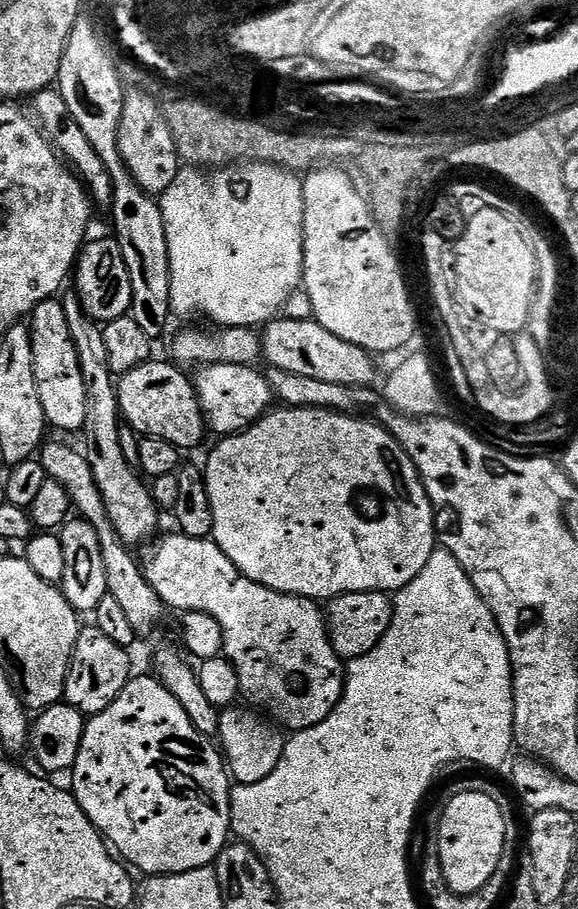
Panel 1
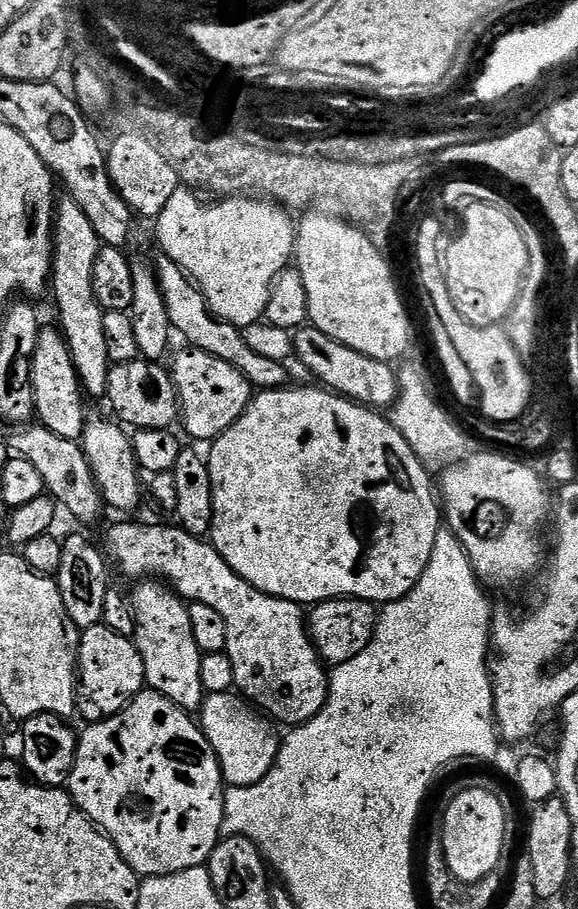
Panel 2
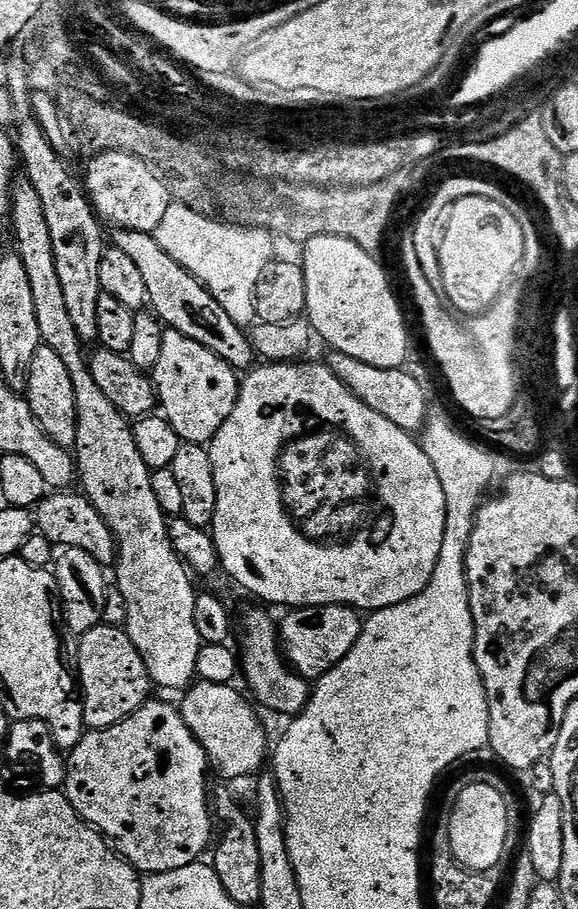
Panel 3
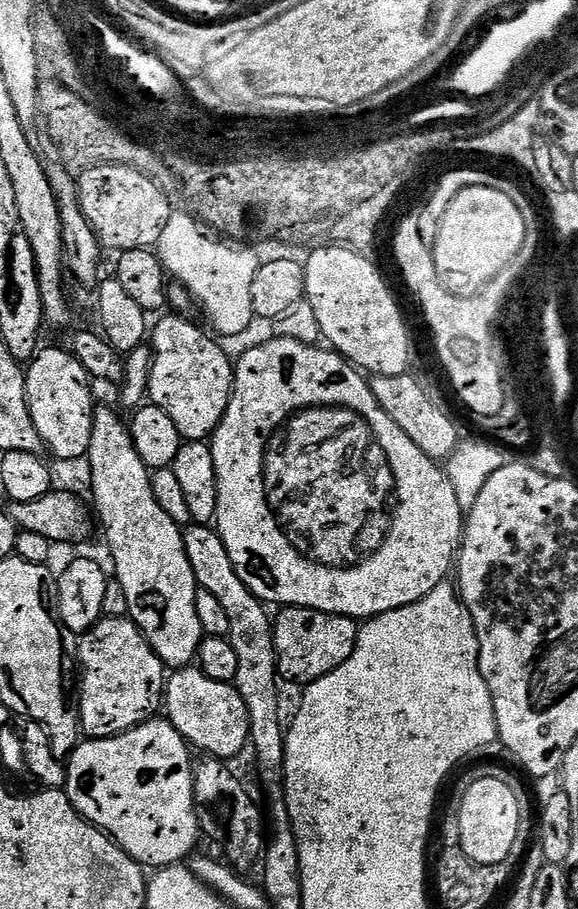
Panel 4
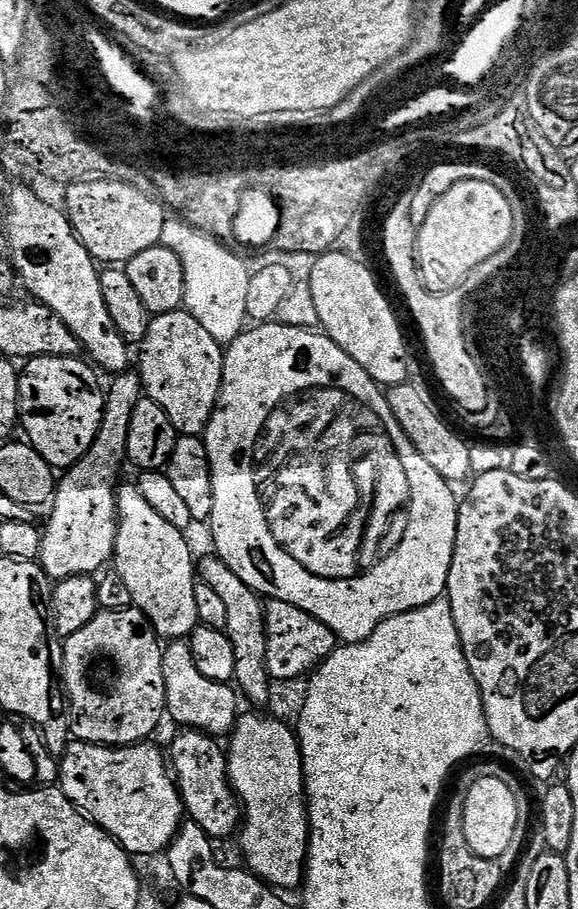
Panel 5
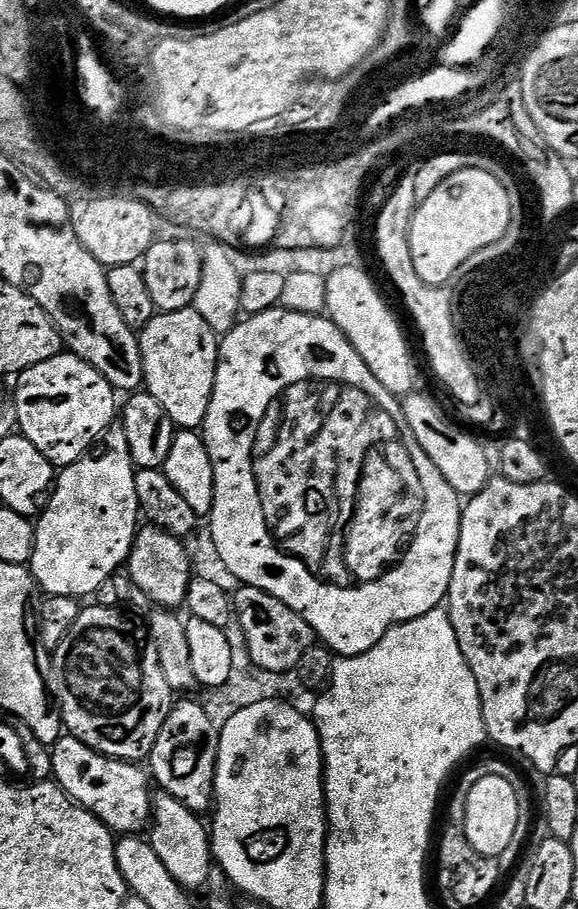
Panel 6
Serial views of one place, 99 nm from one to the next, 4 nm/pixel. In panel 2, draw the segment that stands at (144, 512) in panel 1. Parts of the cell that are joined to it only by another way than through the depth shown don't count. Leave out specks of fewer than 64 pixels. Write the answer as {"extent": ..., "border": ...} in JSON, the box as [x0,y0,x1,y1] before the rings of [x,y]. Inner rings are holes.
{"extent":[50,198,110,397],"border":[[[64,198],[56,206],[54,225],[54,261],[50,277],[50,292],[56,295],[56,308],[60,311],[59,331],[70,350],[74,370],[80,379],[80,387],[89,397],[108,395],[108,369],[110,361],[106,350],[105,309],[100,307],[94,294],[94,266],[102,245],[90,218],[82,214],[82,206],[70,198]]]}

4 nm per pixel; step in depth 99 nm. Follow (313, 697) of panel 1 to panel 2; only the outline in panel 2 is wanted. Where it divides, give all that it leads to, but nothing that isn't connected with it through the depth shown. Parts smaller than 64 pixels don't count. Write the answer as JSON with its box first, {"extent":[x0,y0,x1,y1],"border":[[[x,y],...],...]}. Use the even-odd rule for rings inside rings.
{"extent":[106,524,329,726],"border":[[[116,524],[108,532],[108,548],[106,547],[106,552],[110,557],[111,563],[113,565],[116,563],[126,575],[140,576],[136,578],[159,578],[161,581],[167,582],[172,591],[185,601],[205,603],[206,606],[210,606],[211,609],[218,610],[219,614],[222,614],[222,619],[226,624],[226,644],[224,651],[227,652],[230,662],[234,666],[234,685],[238,689],[239,695],[255,705],[261,713],[267,714],[273,721],[281,720],[282,723],[288,724],[287,726],[295,726],[306,723],[310,718],[314,718],[314,714],[318,714],[318,710],[322,710],[322,706],[328,697],[329,673],[326,671],[325,665],[320,659],[320,653],[317,652],[315,644],[312,643],[311,636],[308,635],[306,612],[301,605],[258,590],[250,582],[246,582],[238,575],[222,558],[222,554],[218,554],[218,550],[212,547],[211,543],[205,542],[199,536],[191,536],[185,528],[179,526],[173,526],[173,528],[171,528],[168,524]]]}

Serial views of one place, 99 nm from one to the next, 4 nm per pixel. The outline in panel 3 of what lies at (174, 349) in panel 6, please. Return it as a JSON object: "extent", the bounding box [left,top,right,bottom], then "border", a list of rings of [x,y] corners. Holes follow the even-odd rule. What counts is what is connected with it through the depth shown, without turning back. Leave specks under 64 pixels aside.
{"extent":[154,330,242,446],"border":[[[168,330],[162,338],[162,355],[154,369],[154,383],[159,411],[174,426],[180,441],[207,446],[222,430],[222,422],[234,414],[242,380],[237,369],[218,358],[218,354],[206,350],[206,346],[198,346],[198,342],[180,332]]]}

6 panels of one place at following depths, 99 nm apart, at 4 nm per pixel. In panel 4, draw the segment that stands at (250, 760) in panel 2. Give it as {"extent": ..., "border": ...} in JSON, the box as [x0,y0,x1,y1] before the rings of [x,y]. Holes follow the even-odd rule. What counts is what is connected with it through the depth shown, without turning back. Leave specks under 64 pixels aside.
{"extent":[162,667,250,762],"border":[[[199,667],[178,668],[167,677],[162,708],[168,711],[165,712],[166,719],[197,753],[232,762],[243,748],[249,747],[250,718],[246,714],[246,702],[242,702],[242,694],[238,694],[232,684],[206,678]]]}

